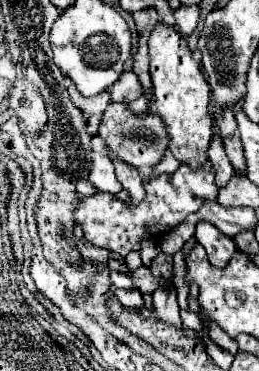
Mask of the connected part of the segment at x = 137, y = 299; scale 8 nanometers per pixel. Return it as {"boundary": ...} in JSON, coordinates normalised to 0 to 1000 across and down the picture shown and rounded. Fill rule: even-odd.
{"boundary":[[[444,779],[440,792],[471,817],[471,822],[486,827],[514,827],[529,836],[548,836],[560,827],[548,792],[533,779]]]}

